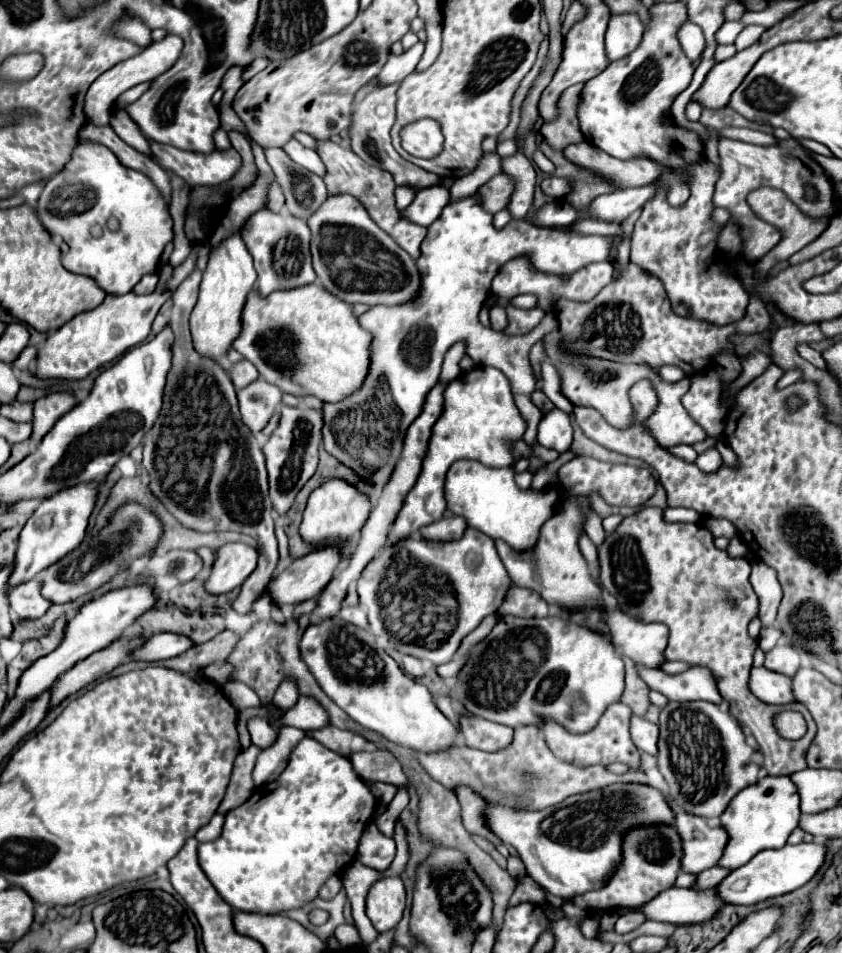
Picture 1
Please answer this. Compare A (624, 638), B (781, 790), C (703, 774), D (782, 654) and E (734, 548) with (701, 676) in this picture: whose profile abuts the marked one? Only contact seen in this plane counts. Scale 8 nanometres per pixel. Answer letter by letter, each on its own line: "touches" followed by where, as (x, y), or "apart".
A: touches (647, 668)
B: apart
C: touches (698, 700)
D: apart
E: apart

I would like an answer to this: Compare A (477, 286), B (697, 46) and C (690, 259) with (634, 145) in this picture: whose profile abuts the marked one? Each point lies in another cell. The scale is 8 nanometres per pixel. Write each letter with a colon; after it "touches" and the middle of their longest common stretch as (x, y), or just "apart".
A: touches (547, 227)
B: touches (681, 46)
C: touches (664, 192)

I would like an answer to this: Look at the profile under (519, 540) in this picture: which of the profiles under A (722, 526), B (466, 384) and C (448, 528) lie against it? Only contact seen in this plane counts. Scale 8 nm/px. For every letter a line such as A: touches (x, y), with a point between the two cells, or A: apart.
A: apart
B: touches (466, 459)
C: touches (461, 517)

